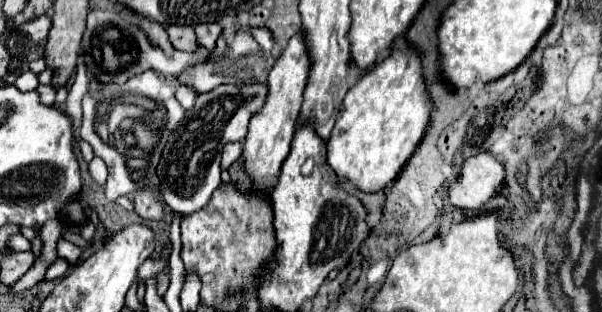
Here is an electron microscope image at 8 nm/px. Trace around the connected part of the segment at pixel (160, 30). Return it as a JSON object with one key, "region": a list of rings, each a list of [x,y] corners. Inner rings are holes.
{"region":[[[141,18],[141,20],[139,20],[139,26],[149,34],[151,40],[155,40],[155,44],[161,44],[161,48],[163,48],[167,54],[173,52],[173,46],[171,46],[171,42],[169,42],[169,38],[167,38],[167,32],[165,32],[165,28],[163,28],[161,24],[151,22],[151,20],[147,20],[147,18]]]}

